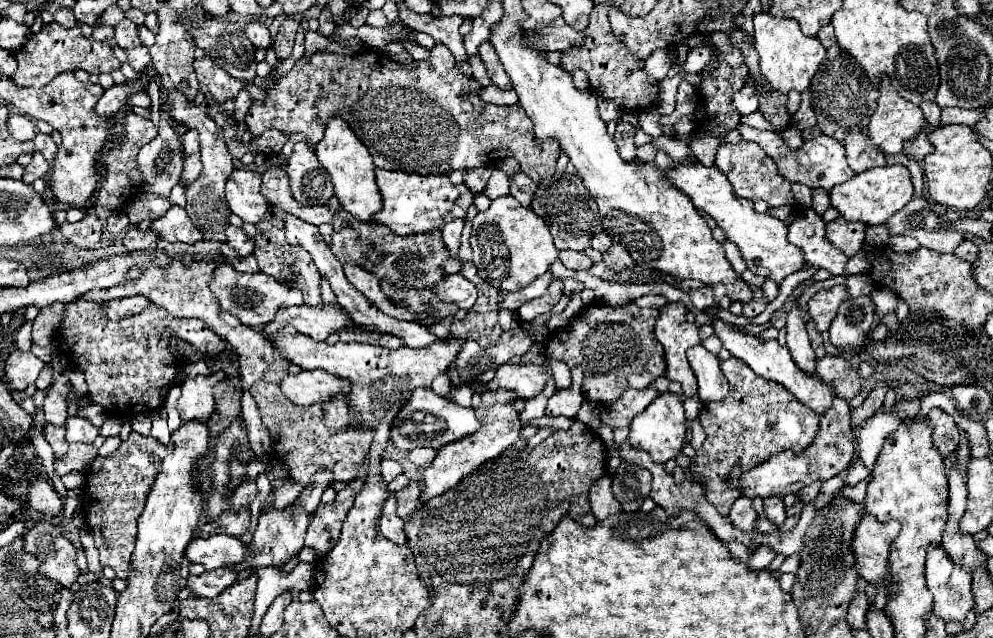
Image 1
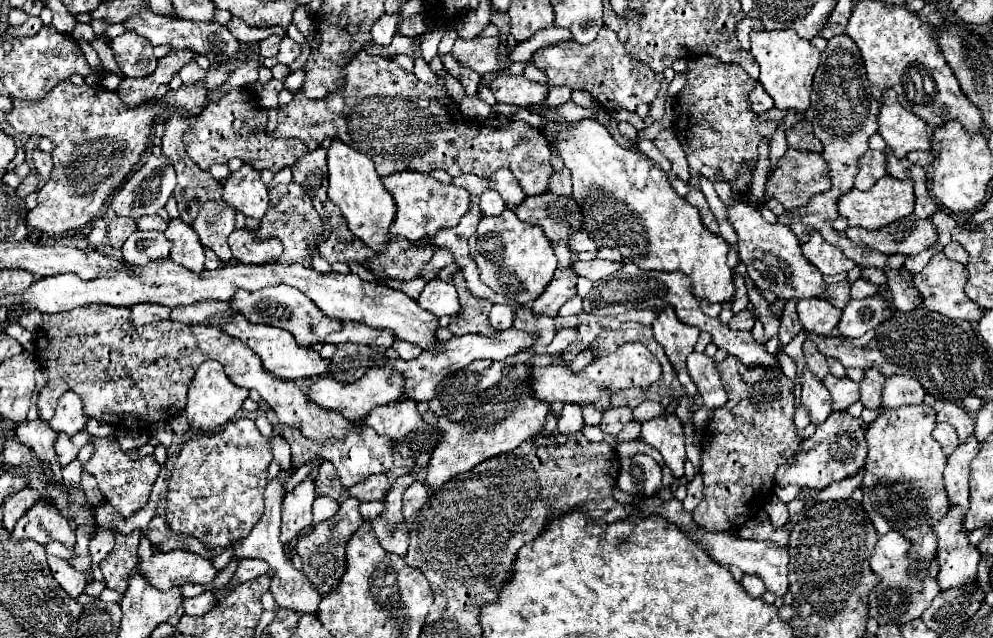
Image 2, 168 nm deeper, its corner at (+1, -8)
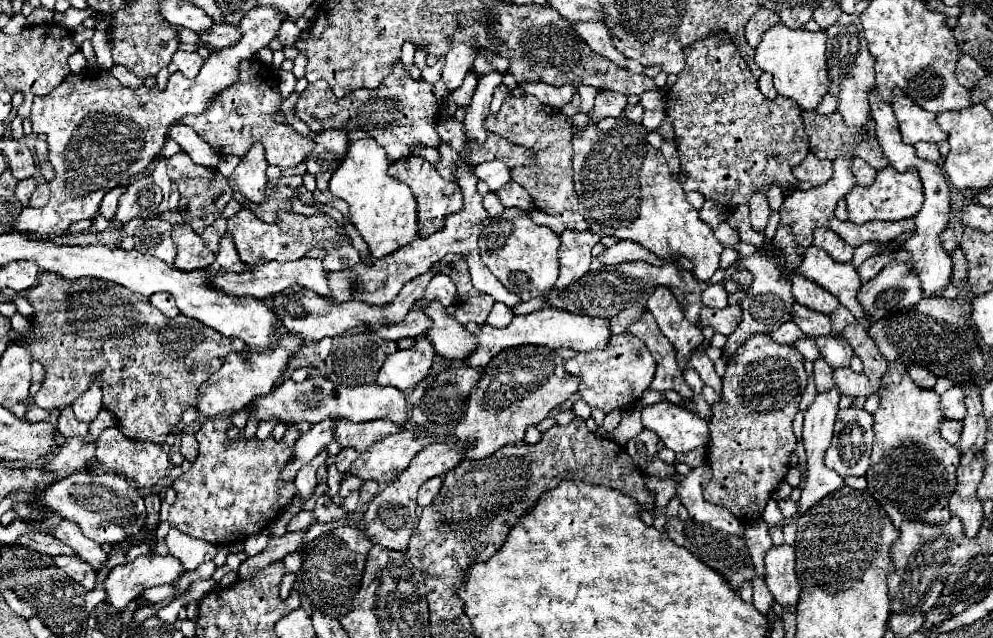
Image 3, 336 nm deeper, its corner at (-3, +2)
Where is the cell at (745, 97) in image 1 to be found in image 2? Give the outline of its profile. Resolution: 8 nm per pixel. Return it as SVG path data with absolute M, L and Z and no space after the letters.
M758 83L758 85L754 87L754 91L750 93L750 107L752 107L752 109L758 113L758 115L774 107L772 97L770 97L770 95L764 91L764 87L762 87L760 83Z

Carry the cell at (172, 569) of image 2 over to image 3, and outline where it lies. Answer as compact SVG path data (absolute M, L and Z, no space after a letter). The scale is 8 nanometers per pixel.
M140 555L136 561L118 565L110 571L108 579L104 581L104 587L108 591L106 601L122 611L144 589L174 583L182 575L182 571L184 567L174 555Z

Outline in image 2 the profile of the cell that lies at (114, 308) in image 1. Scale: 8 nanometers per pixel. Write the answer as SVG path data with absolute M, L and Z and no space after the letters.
M140 303L132 307L132 325L148 325L162 319L170 319L170 307L156 303Z

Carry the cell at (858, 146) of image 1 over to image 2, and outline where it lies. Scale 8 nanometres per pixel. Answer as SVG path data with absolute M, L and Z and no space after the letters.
M868 151L864 159L858 163L858 175L856 175L856 189L870 189L878 179L886 175L886 155L882 151Z

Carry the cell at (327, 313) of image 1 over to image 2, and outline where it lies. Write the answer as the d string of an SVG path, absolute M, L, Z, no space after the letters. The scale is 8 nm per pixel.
M344 321L342 331L332 333L328 343L364 343L364 345L380 345L380 347L392 347L396 341L394 333L388 333L388 329L372 329L368 325L360 325L356 321Z

